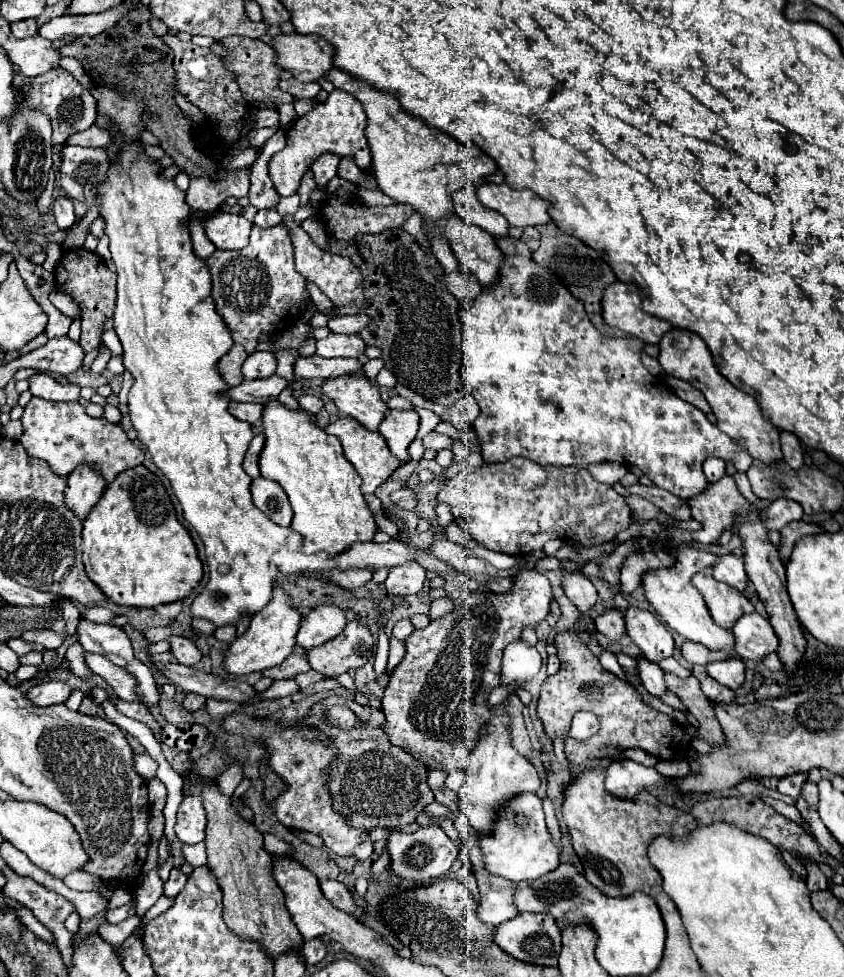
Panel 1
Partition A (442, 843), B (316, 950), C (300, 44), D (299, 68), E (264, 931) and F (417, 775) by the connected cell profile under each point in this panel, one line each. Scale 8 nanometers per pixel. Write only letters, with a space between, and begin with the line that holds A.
A
B
C D
E
F

